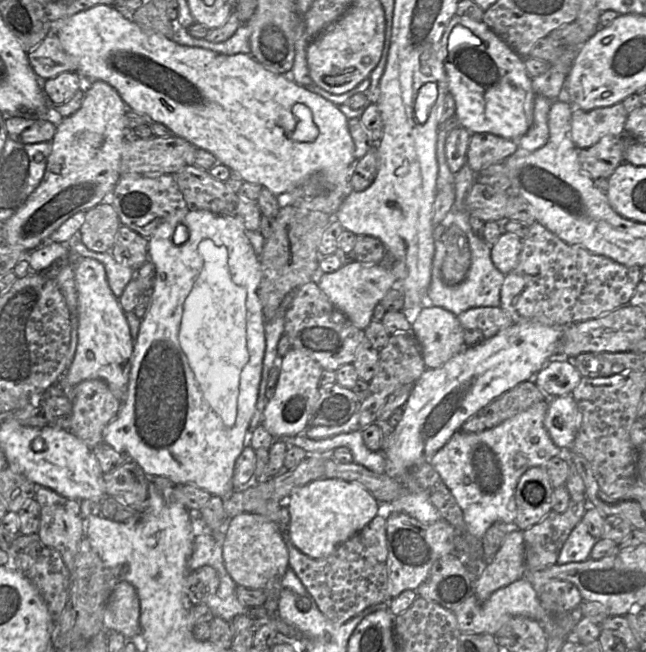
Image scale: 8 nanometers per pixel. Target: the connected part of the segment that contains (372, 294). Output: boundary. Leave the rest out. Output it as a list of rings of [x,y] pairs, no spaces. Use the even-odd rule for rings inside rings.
[[[356,260],[342,265],[332,273],[319,273],[313,280],[317,282],[332,304],[363,331],[373,320],[375,306],[398,282],[392,270],[385,269],[379,264],[364,264]]]

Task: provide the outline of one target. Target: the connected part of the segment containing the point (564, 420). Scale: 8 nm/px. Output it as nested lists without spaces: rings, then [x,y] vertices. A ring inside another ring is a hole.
[[[572,395],[547,398],[550,403],[544,426],[555,445],[568,452],[579,430],[578,406]]]

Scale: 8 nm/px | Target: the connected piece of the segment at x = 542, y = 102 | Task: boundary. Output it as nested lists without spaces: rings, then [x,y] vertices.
[[[536,95],[533,123],[529,130],[517,140],[519,151],[533,152],[547,143],[548,114],[553,101],[542,95]]]

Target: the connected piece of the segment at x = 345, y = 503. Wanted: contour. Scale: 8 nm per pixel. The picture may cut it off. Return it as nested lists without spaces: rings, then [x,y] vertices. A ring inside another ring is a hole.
[[[322,478],[294,489],[285,501],[290,514],[292,544],[313,559],[323,559],[365,528],[377,515],[380,503],[358,482]]]

